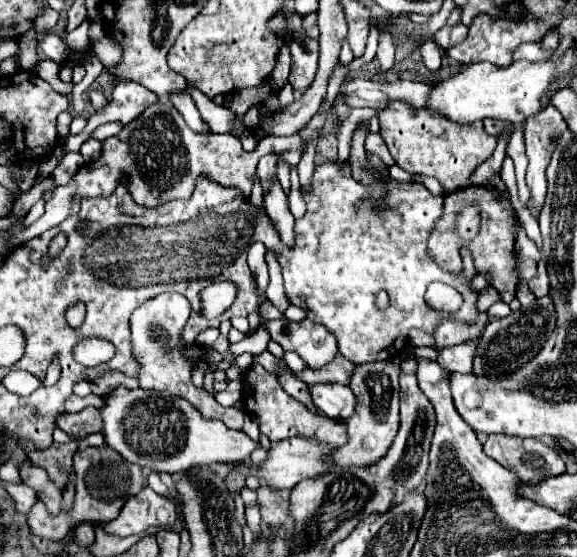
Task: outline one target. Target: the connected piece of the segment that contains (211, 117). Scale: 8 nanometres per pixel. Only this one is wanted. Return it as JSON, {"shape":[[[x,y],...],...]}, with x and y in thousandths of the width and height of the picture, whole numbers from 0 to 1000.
{"shape":[[[328,151],[328,169],[331,169],[331,176],[338,180],[341,197],[348,201],[348,212],[362,223],[366,237],[376,241],[376,237],[400,237],[400,233],[404,233],[400,219],[404,219],[407,212],[414,212],[407,201],[400,201],[400,197],[393,197],[393,194],[386,194],[386,190],[369,187],[355,169],[348,169],[345,162],[331,158],[331,151]]]}

